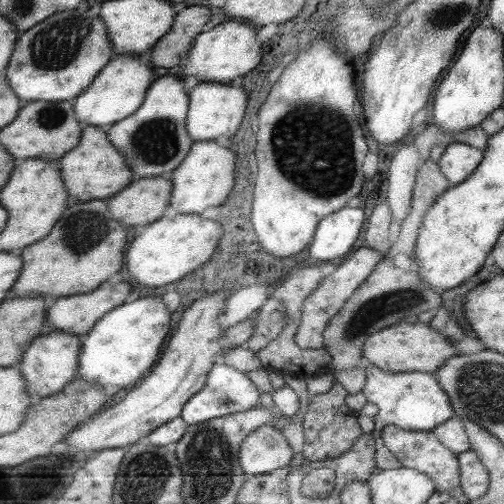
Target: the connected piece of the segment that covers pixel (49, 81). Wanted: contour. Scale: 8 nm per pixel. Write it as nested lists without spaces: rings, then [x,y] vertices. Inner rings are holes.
[[[81,2],[74,10],[56,12],[44,22],[35,24],[28,32],[19,33],[16,48],[8,67],[5,69],[8,84],[21,99],[28,101],[72,101],[82,94],[94,81],[94,78],[110,63],[114,56],[112,42],[104,22],[100,16],[94,16],[90,12],[90,6]]]

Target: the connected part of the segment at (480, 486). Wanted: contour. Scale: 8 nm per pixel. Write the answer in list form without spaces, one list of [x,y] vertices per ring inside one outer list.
[[[470,449],[457,455],[461,474],[461,489],[470,499],[483,497],[489,489],[489,471],[481,463],[479,456]]]

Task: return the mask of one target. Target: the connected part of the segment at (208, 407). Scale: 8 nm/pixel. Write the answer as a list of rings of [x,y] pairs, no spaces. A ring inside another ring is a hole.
[[[219,359],[208,373],[204,388],[189,398],[183,406],[181,417],[186,424],[196,425],[199,422],[209,421],[211,418],[242,412],[261,405],[258,402],[260,393],[246,372],[236,370]]]

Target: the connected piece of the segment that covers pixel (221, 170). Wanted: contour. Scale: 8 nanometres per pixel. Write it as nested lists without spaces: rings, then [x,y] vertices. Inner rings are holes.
[[[193,141],[190,152],[175,168],[172,178],[171,206],[182,214],[200,215],[210,206],[220,206],[226,202],[228,194],[235,186],[234,168],[236,154],[222,147],[216,141]]]

